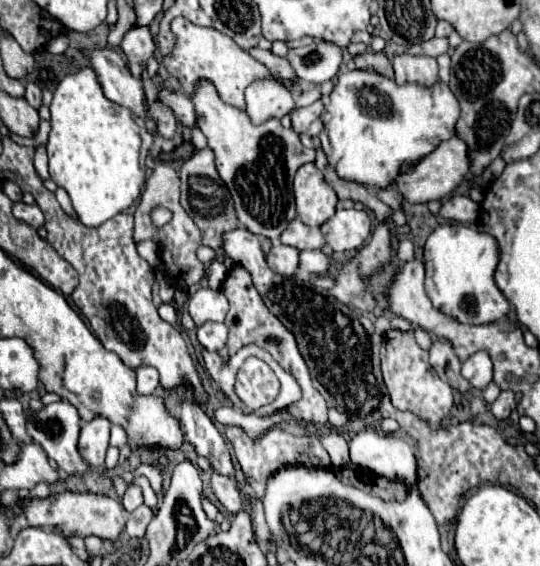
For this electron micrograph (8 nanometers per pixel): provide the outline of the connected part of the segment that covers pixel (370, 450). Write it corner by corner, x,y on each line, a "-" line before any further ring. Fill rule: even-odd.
365,429
365,431
359,431
349,441
349,447
351,447
351,463
355,467
369,469
381,477
387,477
389,481
403,481
405,485
417,483
417,459
415,459
413,447
407,441
395,435
381,435
375,429

